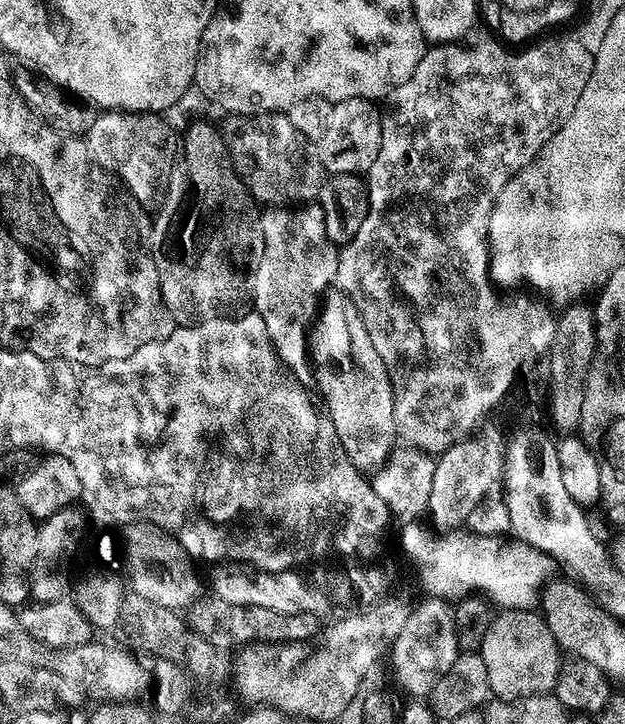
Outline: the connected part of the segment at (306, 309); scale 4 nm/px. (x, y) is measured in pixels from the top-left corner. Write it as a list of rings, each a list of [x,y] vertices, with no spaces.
[[[308,202],[296,207],[300,208],[268,206],[259,213],[264,249],[252,278],[250,304],[262,322],[266,322],[266,330],[281,360],[293,373],[301,374],[310,368],[306,335],[318,310],[318,299],[336,272],[338,276],[341,271],[342,256],[337,245],[328,240],[326,218],[319,203]]]

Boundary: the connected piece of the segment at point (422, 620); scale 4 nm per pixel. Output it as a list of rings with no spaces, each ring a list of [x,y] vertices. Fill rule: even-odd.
[[[426,598],[416,604],[407,621],[389,643],[388,659],[395,682],[412,696],[427,697],[440,672],[460,655],[455,613],[447,601]]]

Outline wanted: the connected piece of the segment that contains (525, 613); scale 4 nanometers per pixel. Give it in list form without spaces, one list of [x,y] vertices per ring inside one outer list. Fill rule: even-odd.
[[[522,608],[504,610],[496,615],[500,616],[493,618],[478,647],[489,693],[498,700],[521,700],[523,696],[547,693],[555,683],[562,656],[543,615]]]

